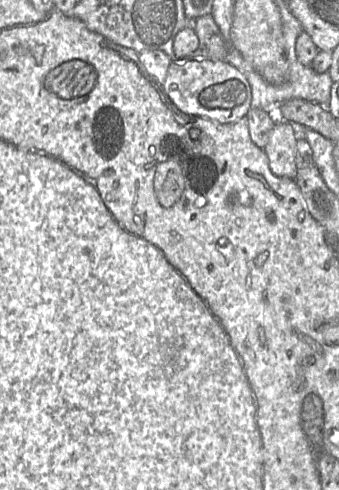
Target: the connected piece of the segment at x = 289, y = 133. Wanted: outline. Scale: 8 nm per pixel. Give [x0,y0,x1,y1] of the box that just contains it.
[263,120,299,179]

